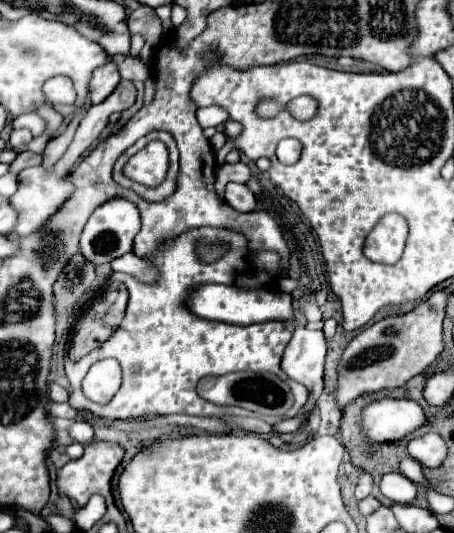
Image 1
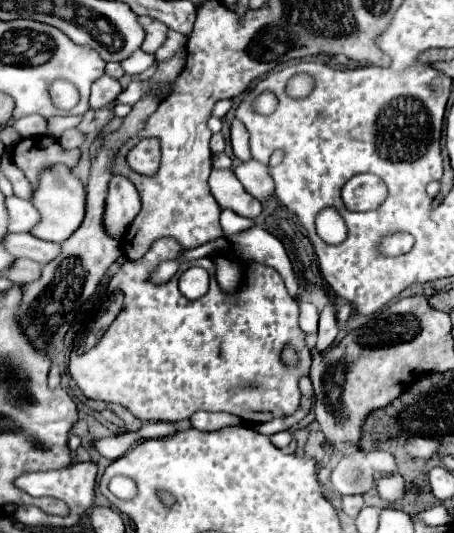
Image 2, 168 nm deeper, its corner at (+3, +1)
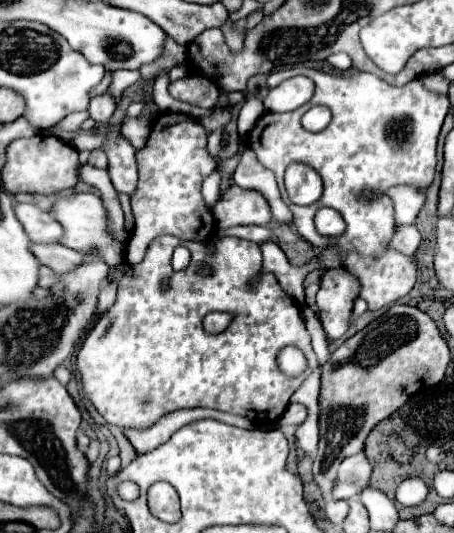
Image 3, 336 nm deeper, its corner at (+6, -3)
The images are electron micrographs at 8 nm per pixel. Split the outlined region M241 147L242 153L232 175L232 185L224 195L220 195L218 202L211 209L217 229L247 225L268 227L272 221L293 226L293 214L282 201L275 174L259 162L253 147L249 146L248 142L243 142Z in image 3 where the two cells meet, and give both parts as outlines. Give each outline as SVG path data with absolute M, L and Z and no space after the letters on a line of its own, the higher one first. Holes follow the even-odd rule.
M243 142L241 147L242 153L232 175L232 183L243 189L259 191L267 199L274 221L293 226L293 214L282 201L275 174L259 162L253 147L249 146L248 142Z
M232 183L231 187L220 195L218 202L211 209L215 217L217 229L233 228L234 226L256 225L268 227L274 219L267 199L259 191L243 189Z

